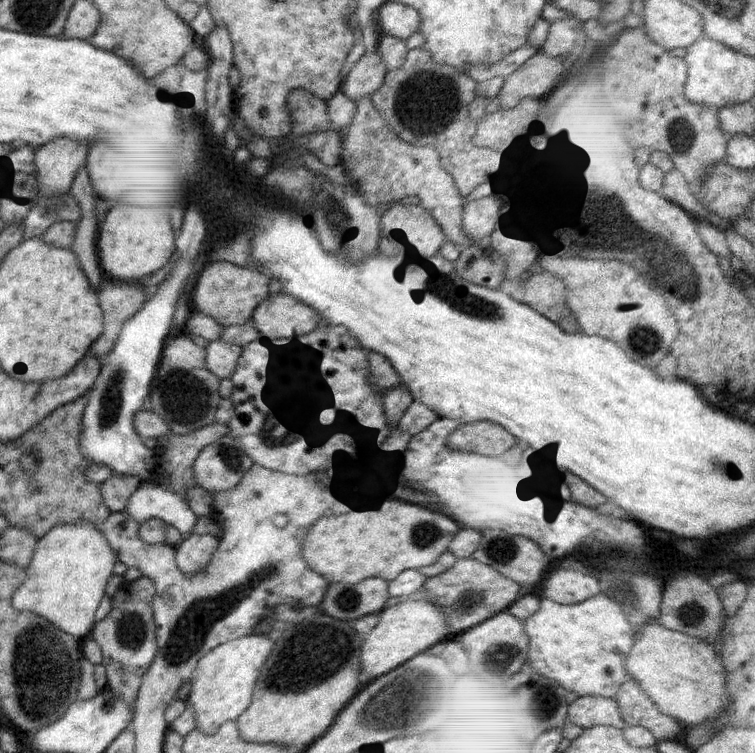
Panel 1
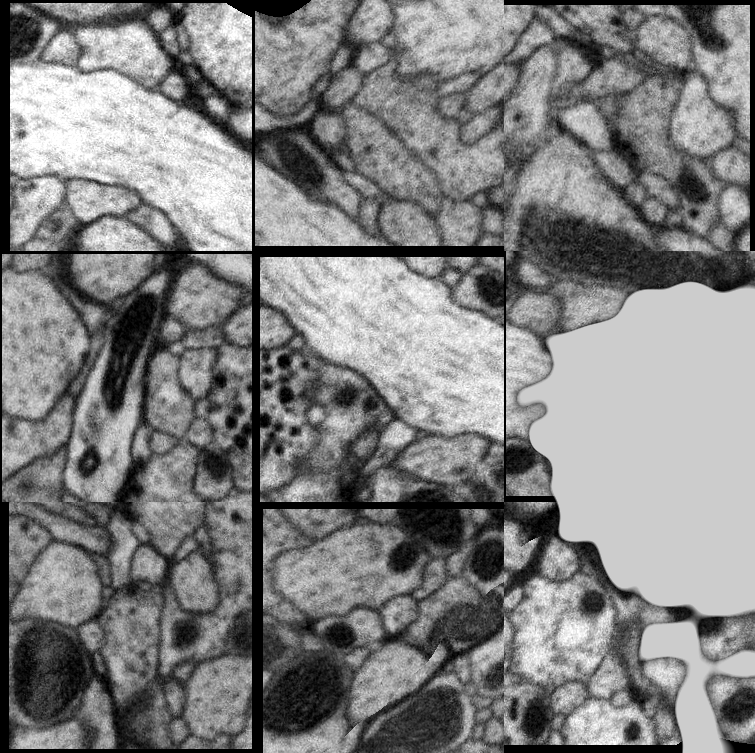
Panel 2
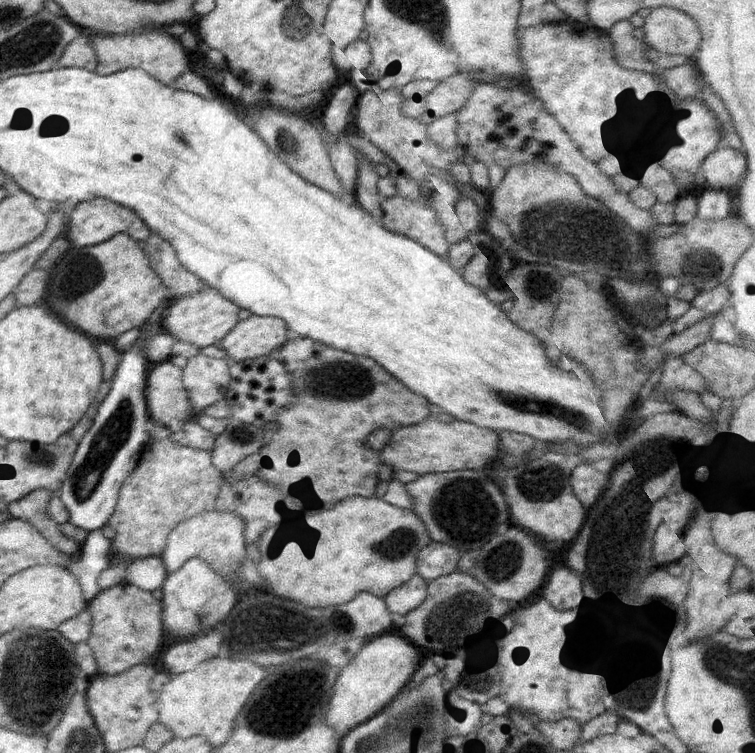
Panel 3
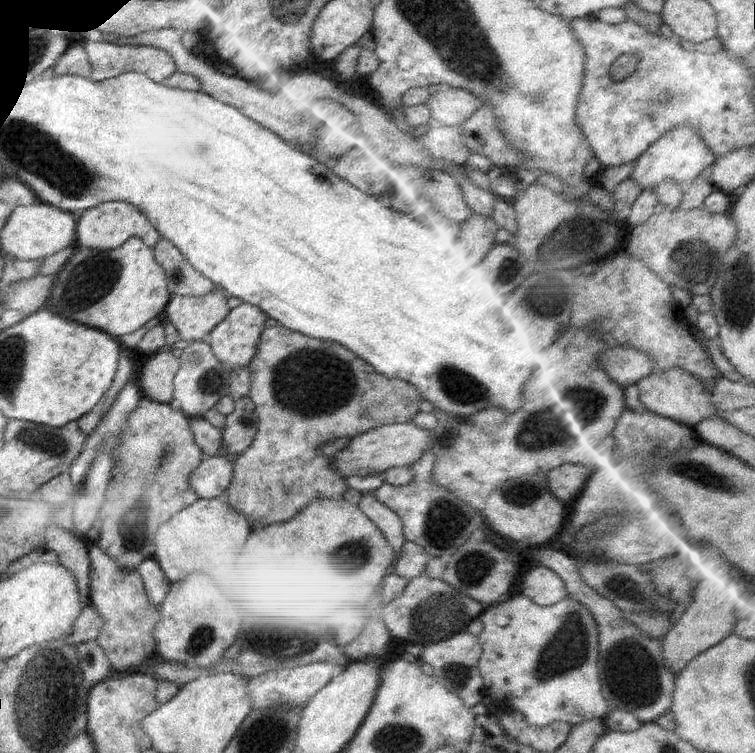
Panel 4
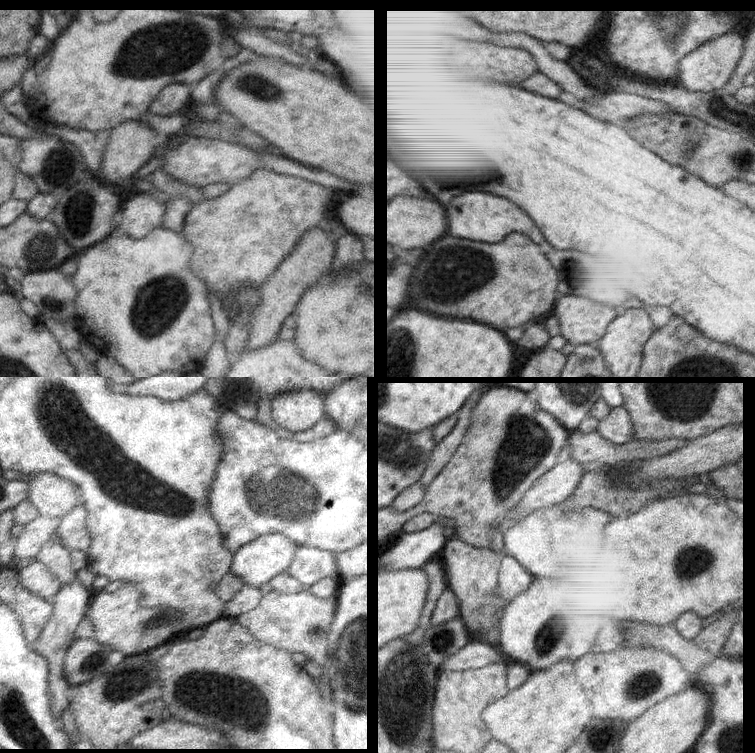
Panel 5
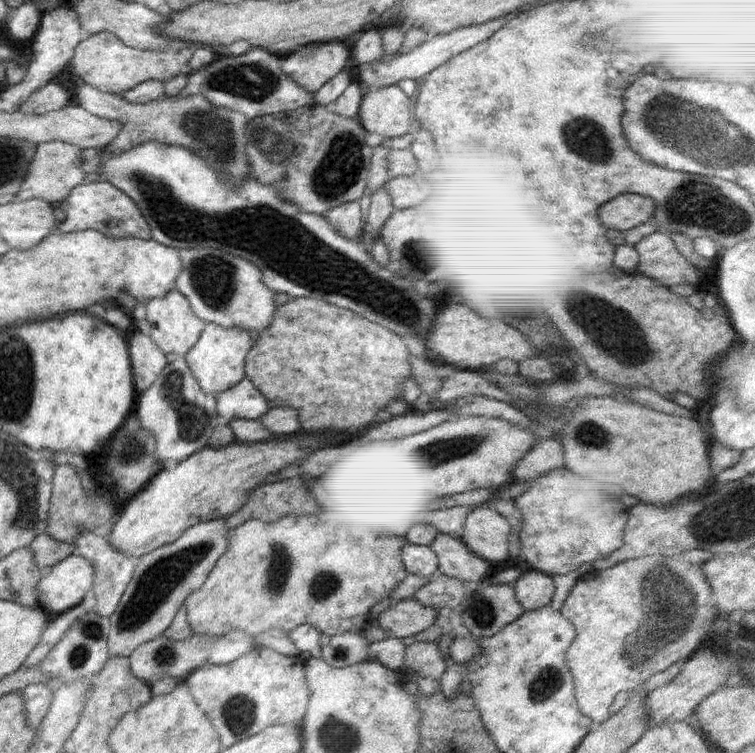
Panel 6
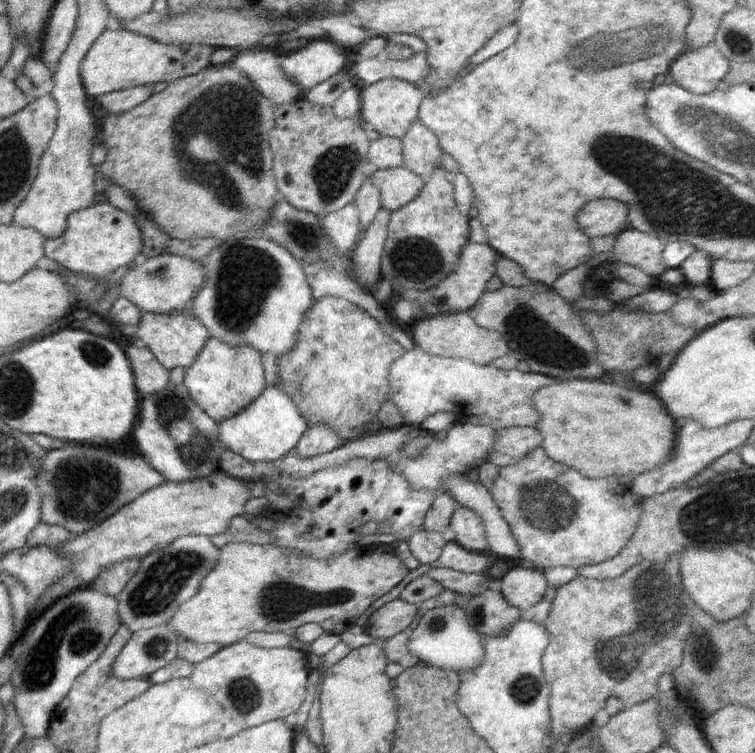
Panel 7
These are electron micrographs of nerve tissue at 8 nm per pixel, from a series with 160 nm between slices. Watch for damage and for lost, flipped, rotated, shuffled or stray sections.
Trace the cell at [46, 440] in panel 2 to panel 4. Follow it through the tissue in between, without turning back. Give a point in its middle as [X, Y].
[36, 453]

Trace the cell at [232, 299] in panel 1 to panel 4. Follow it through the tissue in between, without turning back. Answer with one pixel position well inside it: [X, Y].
[195, 318]

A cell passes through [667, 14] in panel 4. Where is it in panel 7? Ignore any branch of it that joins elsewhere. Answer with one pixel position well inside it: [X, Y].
[698, 71]

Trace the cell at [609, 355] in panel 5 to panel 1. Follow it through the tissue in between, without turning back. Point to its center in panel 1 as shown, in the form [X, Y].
[282, 316]

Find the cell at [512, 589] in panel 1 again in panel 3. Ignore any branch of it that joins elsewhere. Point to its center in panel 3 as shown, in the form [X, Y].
[457, 611]

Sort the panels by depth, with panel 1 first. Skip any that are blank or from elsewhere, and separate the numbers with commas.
1, 2, 3, 4, 5, 6, 7

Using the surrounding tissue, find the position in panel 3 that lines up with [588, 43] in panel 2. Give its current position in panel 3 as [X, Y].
[587, 35]

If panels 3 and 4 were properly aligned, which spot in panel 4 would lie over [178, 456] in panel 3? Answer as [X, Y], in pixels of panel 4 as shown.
[177, 444]

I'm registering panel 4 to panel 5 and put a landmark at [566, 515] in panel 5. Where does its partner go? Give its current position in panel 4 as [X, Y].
[207, 520]

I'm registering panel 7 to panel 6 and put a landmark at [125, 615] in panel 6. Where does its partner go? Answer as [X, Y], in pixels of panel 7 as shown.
[126, 602]

